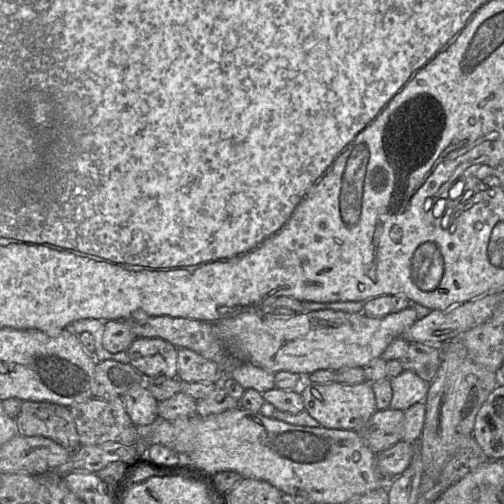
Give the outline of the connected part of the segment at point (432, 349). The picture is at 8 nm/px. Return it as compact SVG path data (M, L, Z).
M410 343L407 352L399 359L404 370L409 370L431 383L441 365L441 345Z

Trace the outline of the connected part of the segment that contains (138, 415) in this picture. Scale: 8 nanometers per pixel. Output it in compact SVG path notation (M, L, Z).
M145 384L132 385L122 398L135 426L150 425L158 417L158 401Z

